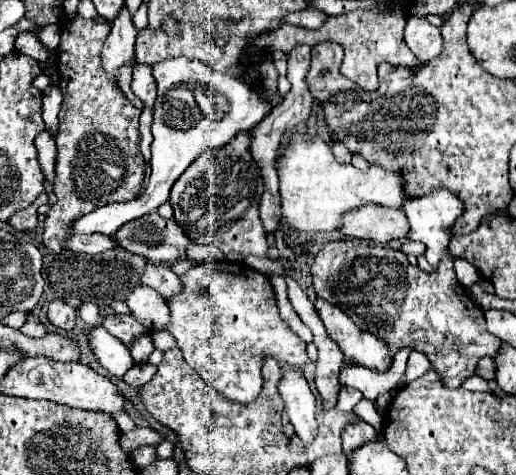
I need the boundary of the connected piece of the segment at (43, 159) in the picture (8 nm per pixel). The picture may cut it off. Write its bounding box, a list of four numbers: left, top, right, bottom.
[36,129,57,183]

